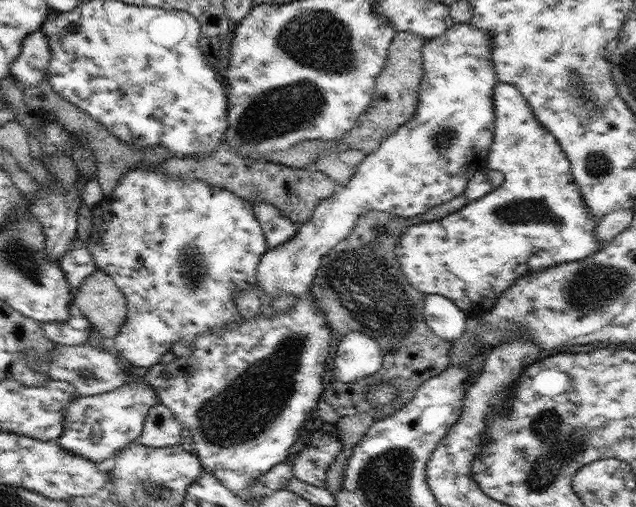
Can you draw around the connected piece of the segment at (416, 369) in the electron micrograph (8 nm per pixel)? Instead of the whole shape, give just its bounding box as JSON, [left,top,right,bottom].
[310,193,468,417]

